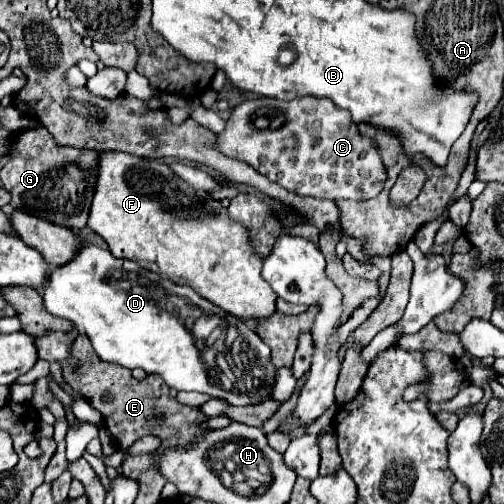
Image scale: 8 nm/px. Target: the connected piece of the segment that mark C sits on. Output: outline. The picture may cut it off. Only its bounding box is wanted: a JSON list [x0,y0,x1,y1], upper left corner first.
[216,97,386,199]

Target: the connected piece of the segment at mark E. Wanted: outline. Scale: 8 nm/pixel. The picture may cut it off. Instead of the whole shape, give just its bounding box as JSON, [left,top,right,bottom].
[60,331,206,449]

